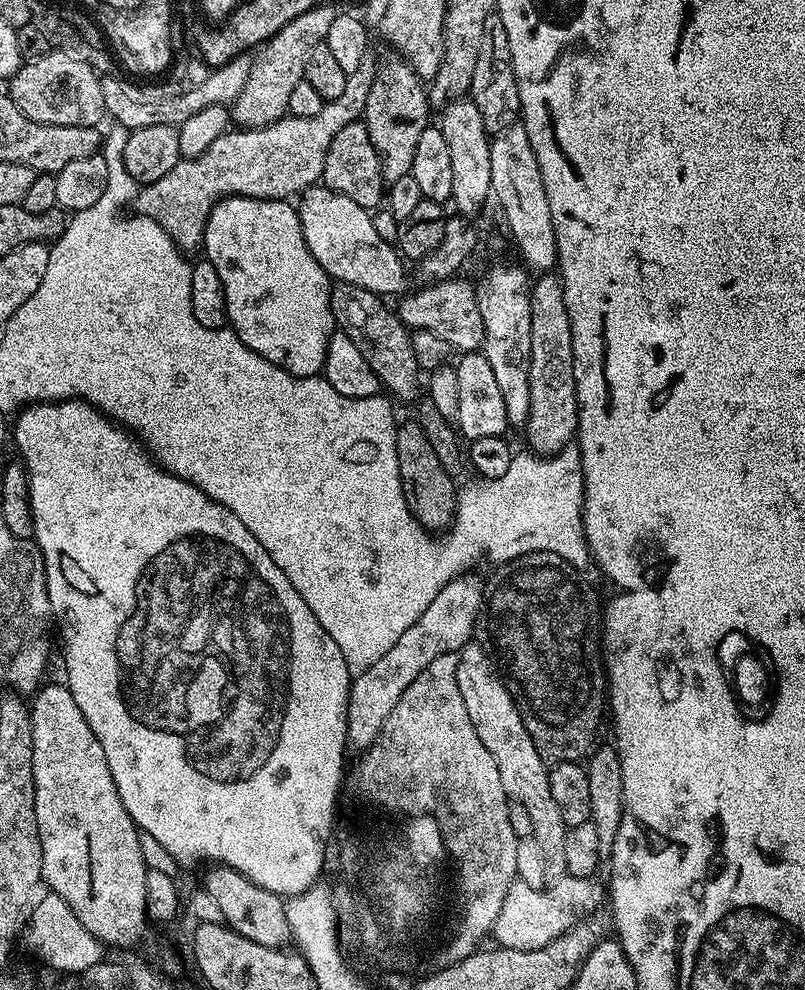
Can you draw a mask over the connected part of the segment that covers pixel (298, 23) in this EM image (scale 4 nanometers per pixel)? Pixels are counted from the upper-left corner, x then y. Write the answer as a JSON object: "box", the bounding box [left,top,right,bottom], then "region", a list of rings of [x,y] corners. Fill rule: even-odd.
{"box":[230,3,338,130],"region":[[[317,3],[315,8],[306,10],[306,14],[294,18],[294,22],[286,22],[286,26],[282,26],[282,30],[278,30],[278,34],[271,36],[255,53],[246,86],[242,86],[242,94],[238,94],[236,103],[230,108],[231,119],[240,123],[237,125],[248,130],[264,128],[286,115],[290,94],[294,86],[304,79],[304,63],[308,52],[324,43],[337,14],[338,8],[334,5]]]}

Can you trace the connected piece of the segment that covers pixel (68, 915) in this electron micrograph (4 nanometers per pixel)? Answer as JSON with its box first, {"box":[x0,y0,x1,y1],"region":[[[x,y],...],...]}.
{"box":[22,892,105,974],"region":[[[51,892],[42,896],[35,901],[25,921],[22,942],[24,940],[27,948],[46,965],[60,972],[82,974],[101,963],[105,959],[105,944],[90,934],[86,926],[82,926],[74,910],[62,898]]]}

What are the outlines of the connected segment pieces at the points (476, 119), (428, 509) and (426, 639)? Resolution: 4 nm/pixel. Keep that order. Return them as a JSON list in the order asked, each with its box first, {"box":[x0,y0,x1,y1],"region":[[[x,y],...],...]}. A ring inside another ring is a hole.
[{"box":[440,98,491,218],"region":[[[461,98],[443,107],[440,127],[443,138],[450,149],[450,170],[453,175],[453,189],[451,191],[452,204],[455,211],[465,217],[473,218],[484,206],[491,195],[490,182],[490,134],[485,130],[482,114],[471,100]]]},{"box":[396,418,458,534],"region":[[[410,418],[405,424],[403,421],[397,427],[396,453],[402,494],[408,503],[408,511],[417,522],[433,534],[447,529],[456,516],[458,484],[455,484],[456,480],[452,474],[442,470],[442,465],[438,462],[424,429],[415,419]]]},{"box":[346,574,485,750],"region":[[[476,574],[455,576],[449,584],[442,586],[442,590],[438,590],[434,602],[430,602],[430,606],[422,610],[422,618],[418,618],[418,622],[414,622],[414,626],[410,626],[410,630],[406,630],[406,634],[402,634],[402,638],[398,638],[398,642],[394,642],[394,646],[390,646],[390,650],[386,650],[386,654],[382,654],[382,658],[374,662],[374,666],[370,666],[370,670],[359,673],[353,679],[352,686],[348,689],[348,717],[346,718],[347,747],[349,749],[367,750],[378,738],[382,726],[386,726],[386,718],[390,718],[390,710],[398,706],[398,698],[406,694],[406,686],[410,686],[414,678],[429,671],[434,658],[442,658],[442,654],[451,652],[459,653],[460,649],[466,647],[473,639],[478,628],[480,609],[484,602],[484,589],[485,585],[476,577]]]}]

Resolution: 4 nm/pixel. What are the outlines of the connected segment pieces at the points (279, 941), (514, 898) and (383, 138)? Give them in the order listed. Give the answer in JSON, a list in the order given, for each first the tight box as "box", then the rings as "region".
[{"box":[202,866,293,950],"region":[[[216,866],[211,869],[208,881],[202,888],[215,899],[222,910],[223,923],[233,928],[242,938],[250,938],[250,942],[258,942],[258,946],[270,946],[281,950],[293,943],[292,931],[286,918],[285,897],[274,894],[270,890],[262,890],[250,878],[246,878],[238,870]]]},{"box":[492,875,606,951],"region":[[[566,875],[555,877],[538,891],[532,891],[525,883],[513,881],[503,899],[498,918],[495,919],[492,931],[495,943],[499,947],[520,951],[542,949],[601,907],[600,899],[605,899],[606,888],[598,881],[596,876]]]},{"box":[362,60,430,182],"region":[[[388,60],[375,69],[362,122],[368,127],[370,140],[380,155],[385,181],[391,182],[411,173],[418,138],[422,138],[422,130],[430,127],[428,111],[428,88],[407,60]]]}]

